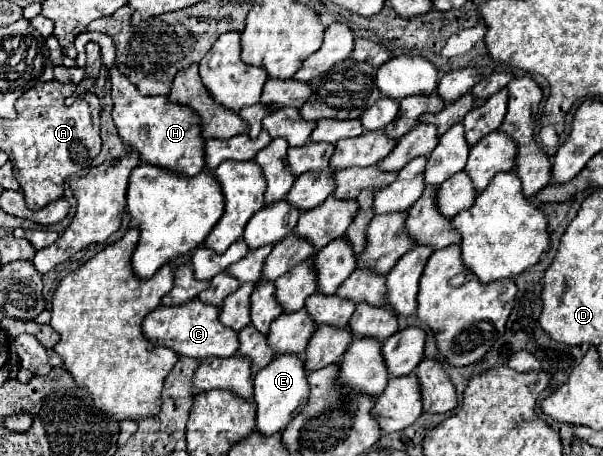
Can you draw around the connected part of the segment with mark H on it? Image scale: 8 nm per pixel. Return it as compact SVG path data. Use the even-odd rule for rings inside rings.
M105 61L111 73L111 97L113 97L113 121L119 129L123 143L137 149L141 161L153 163L157 167L185 173L189 177L197 175L205 167L205 139L201 135L201 119L187 105L169 101L167 95L141 95L129 79L113 67L113 61Z

